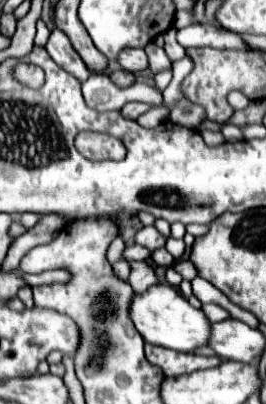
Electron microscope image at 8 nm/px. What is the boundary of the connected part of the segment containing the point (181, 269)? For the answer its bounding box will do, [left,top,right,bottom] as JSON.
[173,260,197,280]

